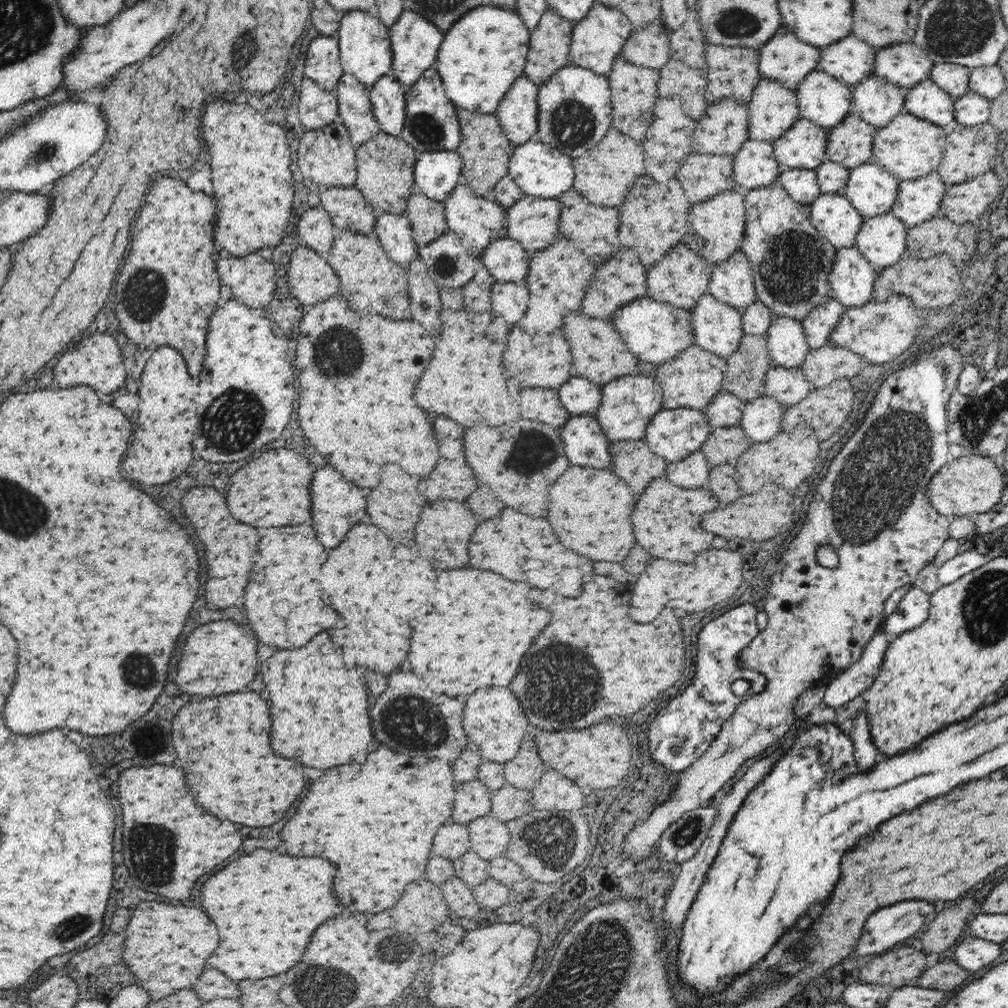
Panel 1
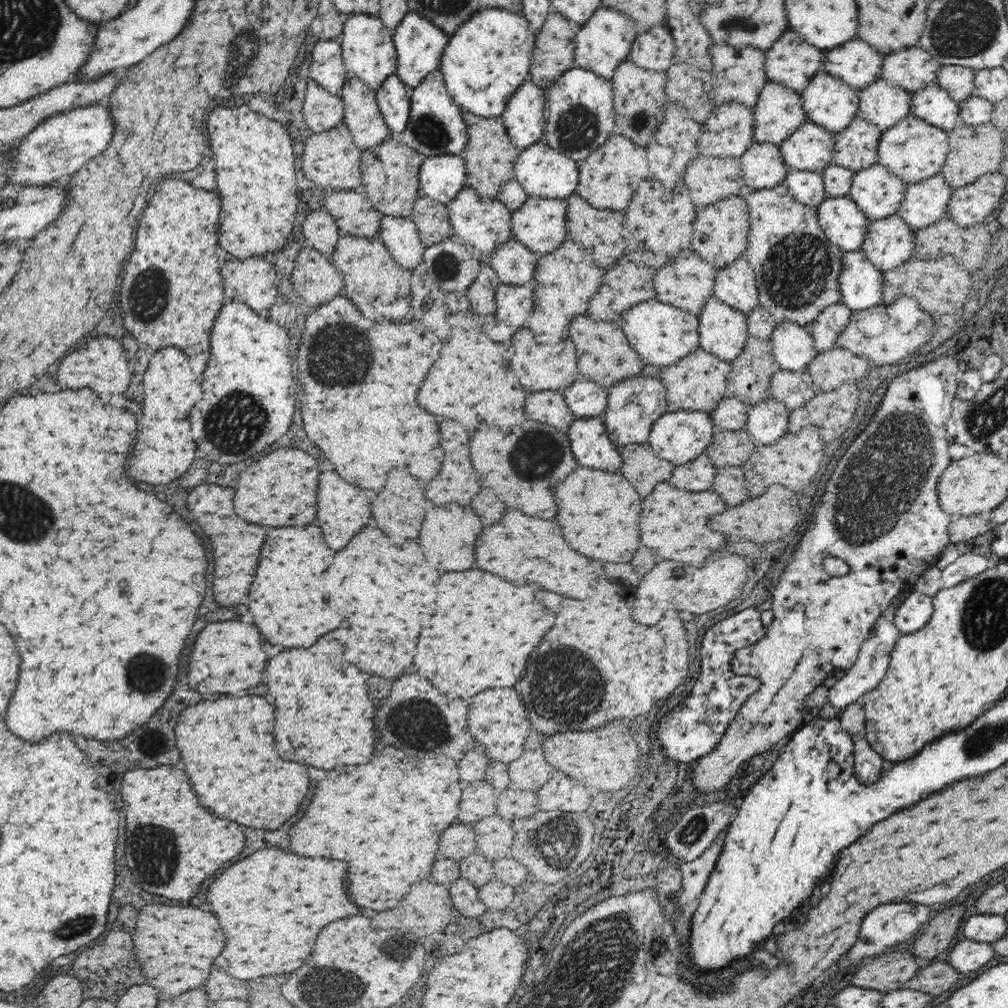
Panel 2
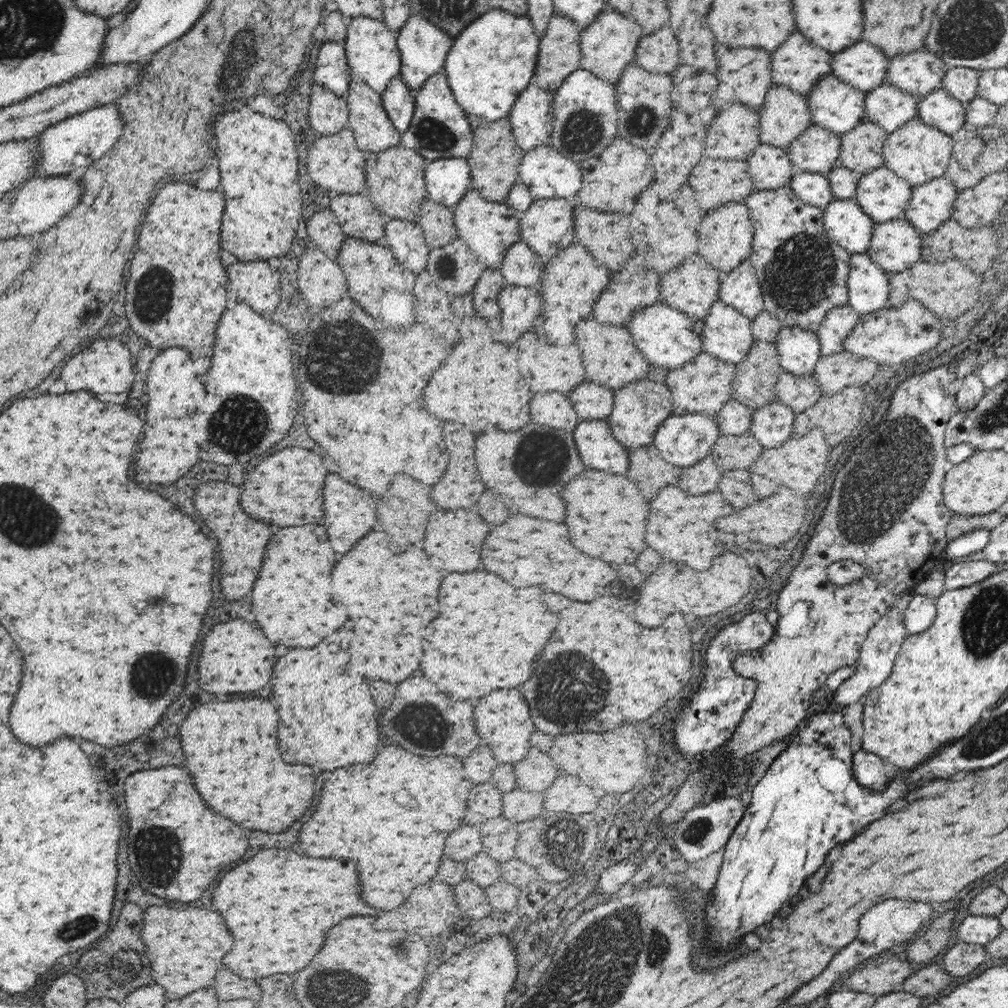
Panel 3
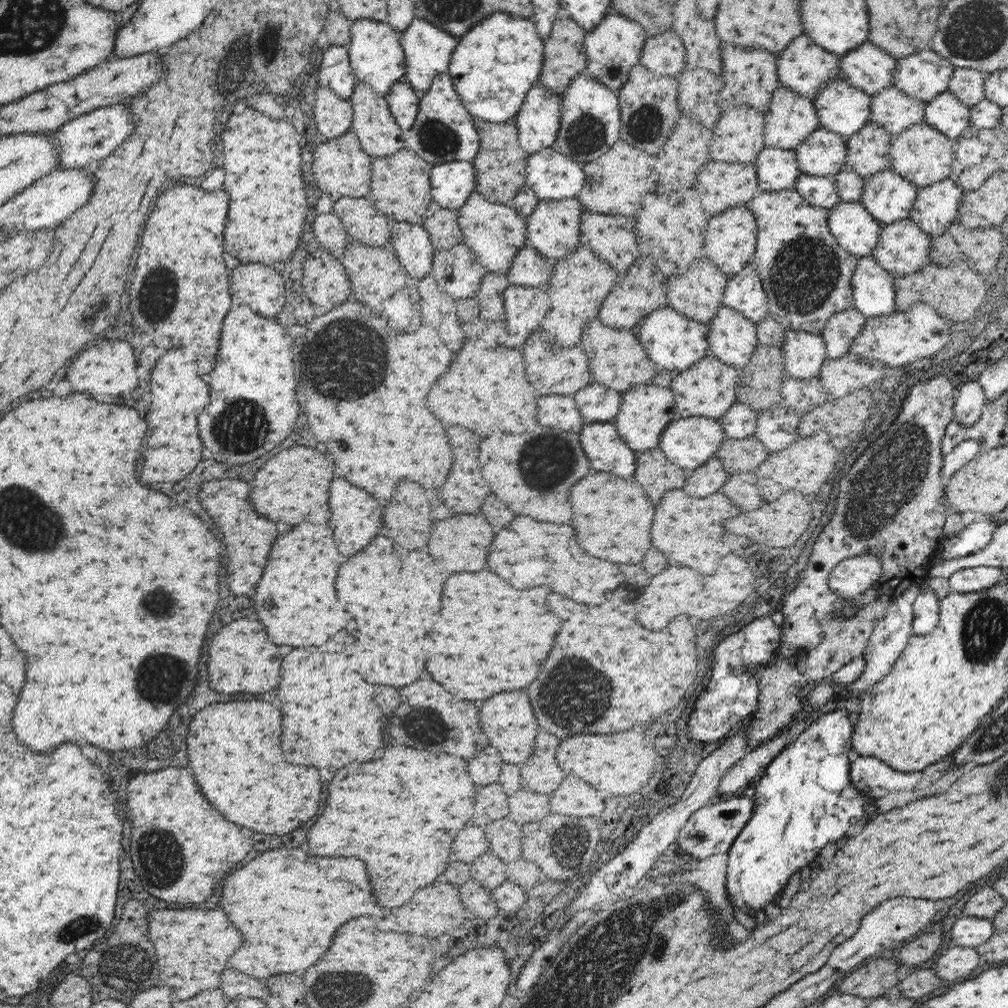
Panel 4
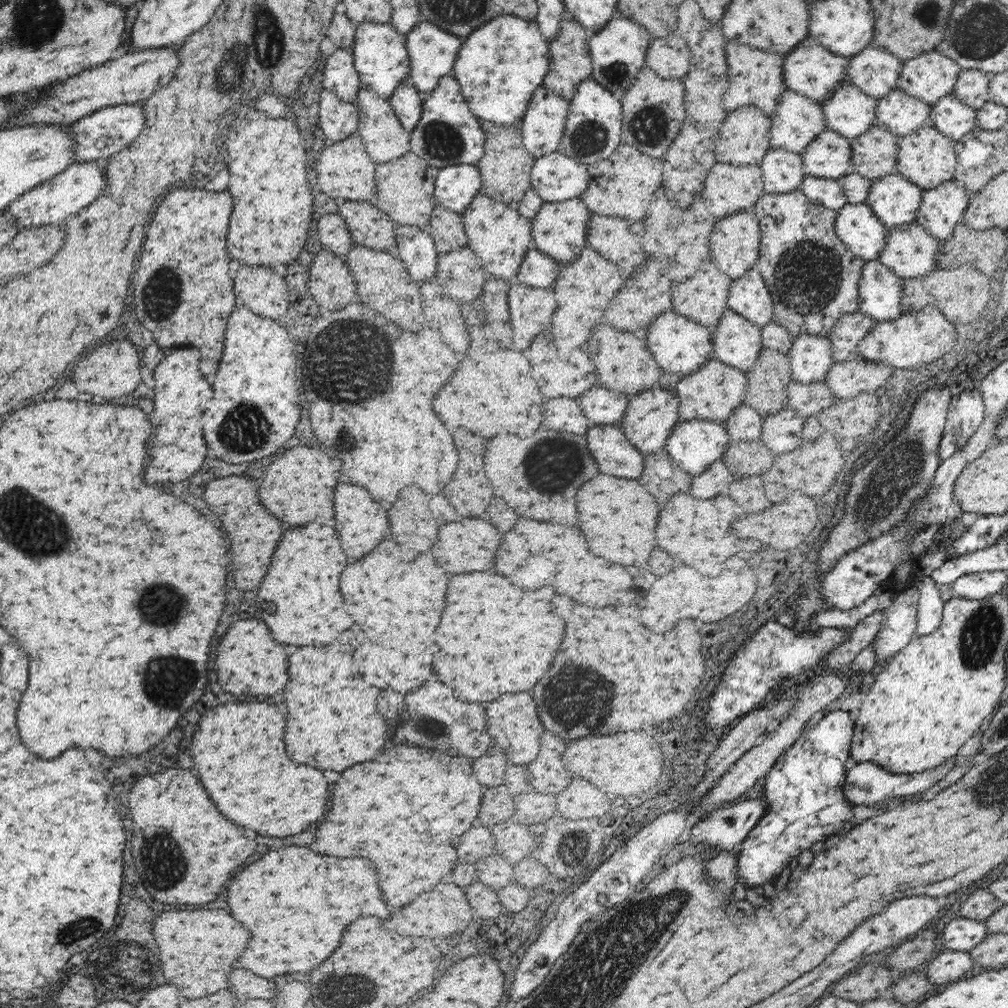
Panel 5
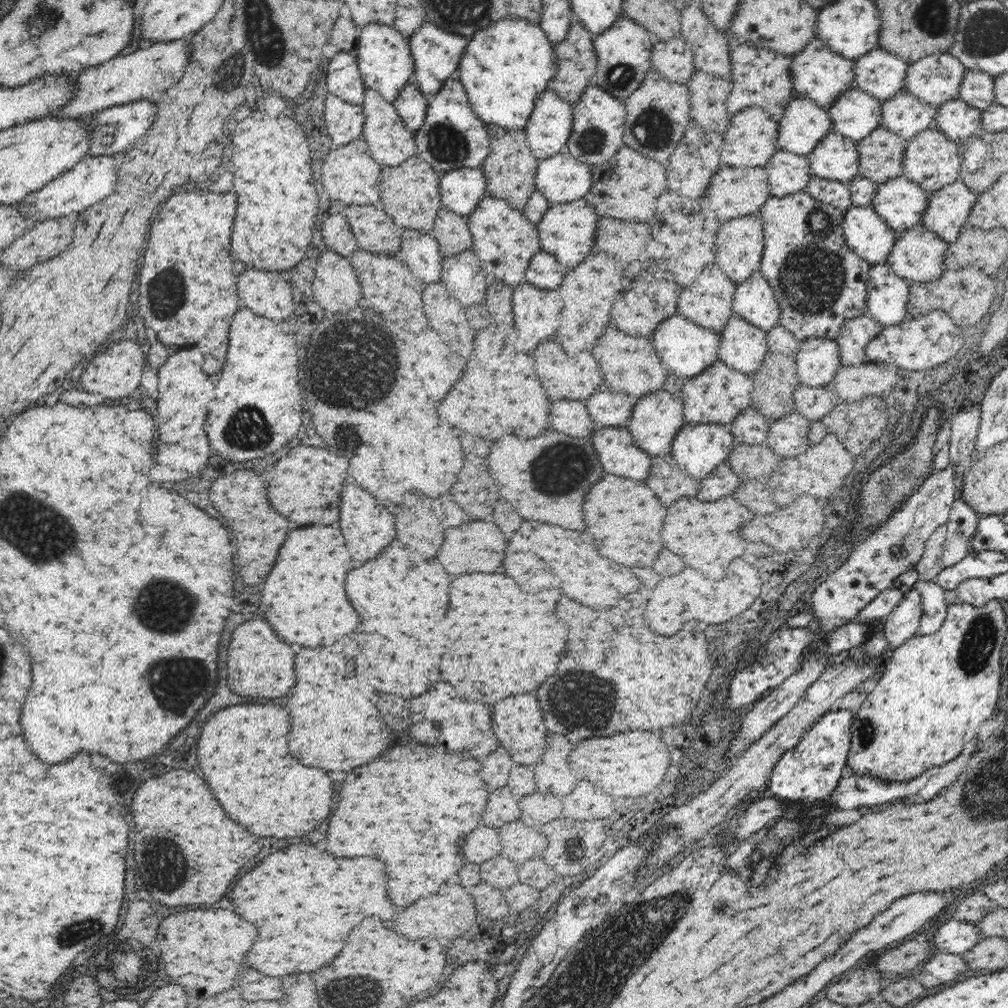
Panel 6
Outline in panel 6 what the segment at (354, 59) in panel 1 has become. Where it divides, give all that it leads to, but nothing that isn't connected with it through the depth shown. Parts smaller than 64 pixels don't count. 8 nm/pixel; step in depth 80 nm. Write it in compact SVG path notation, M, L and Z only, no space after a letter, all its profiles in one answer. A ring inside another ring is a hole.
M370 23L360 27L355 52L365 86L369 93L379 94L393 103L402 89L414 79L415 60L409 39L401 35L393 25Z

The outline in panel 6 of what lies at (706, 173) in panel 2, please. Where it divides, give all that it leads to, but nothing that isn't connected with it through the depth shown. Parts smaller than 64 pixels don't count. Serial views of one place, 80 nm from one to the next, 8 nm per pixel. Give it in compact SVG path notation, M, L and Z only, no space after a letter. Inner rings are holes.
M762 167L745 168L720 168L716 176L712 178L712 184L708 186L708 208L716 212L720 220L732 220L732 218L742 218L748 214L755 214L766 204L766 200L771 198L766 170Z

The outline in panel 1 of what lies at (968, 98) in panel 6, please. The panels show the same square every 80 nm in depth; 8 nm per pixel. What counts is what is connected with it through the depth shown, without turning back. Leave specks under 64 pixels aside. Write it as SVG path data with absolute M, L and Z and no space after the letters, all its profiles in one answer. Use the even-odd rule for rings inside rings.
M935 63L931 79L954 100L968 93L971 69L954 63Z

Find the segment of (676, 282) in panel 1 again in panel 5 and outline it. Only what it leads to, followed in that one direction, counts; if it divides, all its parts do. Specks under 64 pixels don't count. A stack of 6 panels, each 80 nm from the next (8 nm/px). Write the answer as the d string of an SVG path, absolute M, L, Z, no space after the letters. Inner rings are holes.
M714 269L696 272L686 282L674 286L672 304L676 313L714 330L720 324L727 305L731 280Z

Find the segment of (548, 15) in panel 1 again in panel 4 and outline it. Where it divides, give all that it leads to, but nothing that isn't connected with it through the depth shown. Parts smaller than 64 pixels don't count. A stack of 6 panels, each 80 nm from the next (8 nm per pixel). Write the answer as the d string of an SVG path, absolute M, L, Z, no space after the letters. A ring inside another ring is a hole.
M570 18L554 21L552 32L544 42L545 60L539 76L539 86L561 96L580 73L586 72L586 33Z

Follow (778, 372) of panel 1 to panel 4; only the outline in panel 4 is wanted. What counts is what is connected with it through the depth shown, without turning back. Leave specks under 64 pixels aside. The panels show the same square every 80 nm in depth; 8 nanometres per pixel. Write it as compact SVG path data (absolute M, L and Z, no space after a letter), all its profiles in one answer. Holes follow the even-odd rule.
M788 376L782 386L782 398L786 406L806 414L828 401L830 394L819 378L802 381Z

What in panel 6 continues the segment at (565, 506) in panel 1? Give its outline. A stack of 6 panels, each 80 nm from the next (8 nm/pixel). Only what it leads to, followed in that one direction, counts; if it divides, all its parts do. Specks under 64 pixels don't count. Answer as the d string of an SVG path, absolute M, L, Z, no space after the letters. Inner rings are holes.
M605 474L594 488L588 490L584 502L584 520L594 536L602 556L624 566L652 566L662 548L662 526L666 508L646 484L634 484L621 475Z

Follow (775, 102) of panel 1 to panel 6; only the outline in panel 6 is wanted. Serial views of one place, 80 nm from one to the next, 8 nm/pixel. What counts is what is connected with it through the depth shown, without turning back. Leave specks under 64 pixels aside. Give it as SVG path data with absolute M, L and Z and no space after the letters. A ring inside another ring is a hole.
M798 93L778 122L778 150L798 155L812 154L822 139L834 132L828 109Z

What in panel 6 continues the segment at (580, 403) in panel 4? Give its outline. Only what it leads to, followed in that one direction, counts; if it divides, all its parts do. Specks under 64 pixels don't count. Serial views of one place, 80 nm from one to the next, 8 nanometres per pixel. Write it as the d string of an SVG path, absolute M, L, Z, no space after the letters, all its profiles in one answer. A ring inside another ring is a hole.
M595 392L586 400L586 408L598 428L624 428L629 425L633 406L638 401L614 392Z

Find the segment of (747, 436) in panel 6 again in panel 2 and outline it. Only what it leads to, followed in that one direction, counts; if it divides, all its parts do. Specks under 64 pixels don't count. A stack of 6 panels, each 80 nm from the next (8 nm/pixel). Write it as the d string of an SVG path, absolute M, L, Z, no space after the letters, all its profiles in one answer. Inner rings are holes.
M730 395L724 397L711 413L716 431L745 430L749 406Z

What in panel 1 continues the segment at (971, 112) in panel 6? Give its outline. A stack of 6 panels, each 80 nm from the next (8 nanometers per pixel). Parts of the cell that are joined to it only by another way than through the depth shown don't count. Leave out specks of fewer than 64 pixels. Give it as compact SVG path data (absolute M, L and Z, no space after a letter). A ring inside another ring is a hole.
M931 78L905 93L905 110L938 126L954 122L955 100Z

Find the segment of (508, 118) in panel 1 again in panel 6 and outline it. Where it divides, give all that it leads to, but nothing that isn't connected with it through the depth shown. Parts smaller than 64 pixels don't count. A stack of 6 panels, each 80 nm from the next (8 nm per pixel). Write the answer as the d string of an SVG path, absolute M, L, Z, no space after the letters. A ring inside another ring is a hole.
M556 92L542 94L524 128L534 157L543 160L566 151L572 136L573 107Z

